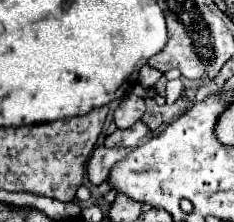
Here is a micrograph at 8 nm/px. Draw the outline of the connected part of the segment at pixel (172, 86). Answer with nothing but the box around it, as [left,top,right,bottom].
[166,79,184,103]

